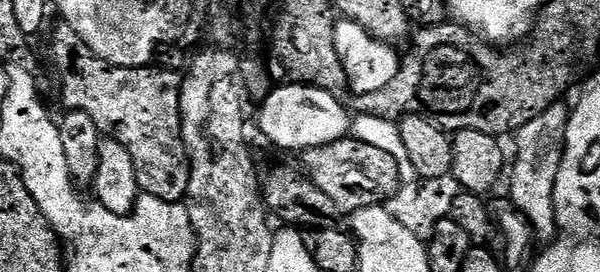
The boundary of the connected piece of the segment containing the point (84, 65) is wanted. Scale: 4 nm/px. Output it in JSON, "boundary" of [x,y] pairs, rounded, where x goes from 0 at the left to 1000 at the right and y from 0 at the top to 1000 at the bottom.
{"boundary":[[[107,77],[97,81],[97,99],[88,114],[88,217],[95,228],[97,268],[102,272],[102,364],[110,379],[107,390],[117,408],[145,415],[145,430],[152,430],[152,445],[158,445],[158,460],[168,482],[170,500],[198,518],[198,533],[205,533],[205,548],[212,548],[212,563],[218,563],[218,592],[225,592],[230,706],[252,724],[265,724],[265,739],[278,739],[280,746],[303,743],[312,710],[315,581],[308,559],[308,522],[302,500],[302,276],[297,265],[280,261],[275,246],[262,246],[263,239],[247,246],[193,246],[185,239],[178,224],[167,217],[158,195],[152,195],[152,180],[145,180],[145,165],[128,132],[125,107],[118,107],[118,92],[112,92]]]}

